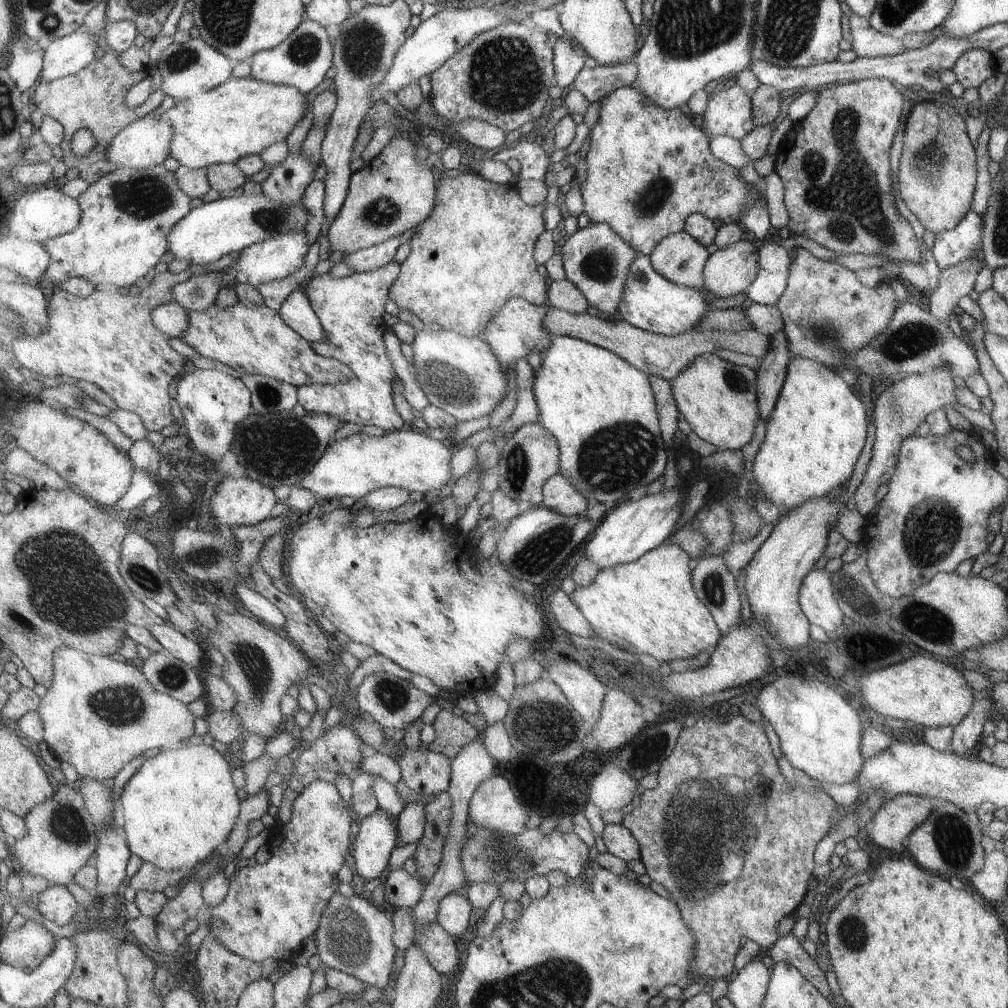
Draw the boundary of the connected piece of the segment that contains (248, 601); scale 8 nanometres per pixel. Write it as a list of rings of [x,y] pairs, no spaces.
[[[237,584],[235,586],[237,598],[239,602],[245,606],[245,610],[249,610],[253,616],[257,616],[261,622],[267,622],[275,628],[279,626],[287,626],[287,616],[283,614],[283,610],[279,606],[273,604],[273,600],[265,598],[261,592],[245,586],[245,584]]]

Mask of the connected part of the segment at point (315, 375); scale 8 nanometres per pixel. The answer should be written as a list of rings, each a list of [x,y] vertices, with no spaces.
[[[215,304],[205,312],[189,312],[191,328],[179,340],[195,346],[201,356],[213,358],[235,368],[241,376],[259,374],[283,380],[291,386],[327,386],[327,384],[347,384],[357,378],[355,370],[333,358],[325,358],[313,350],[313,344],[305,340],[297,330],[293,330],[281,316],[271,308],[255,306],[245,308],[243,304],[235,304],[233,308],[219,310]]]

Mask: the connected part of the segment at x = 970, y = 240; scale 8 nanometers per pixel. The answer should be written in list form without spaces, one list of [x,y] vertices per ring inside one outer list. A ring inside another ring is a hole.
[[[969,210],[955,228],[935,234],[931,254],[939,270],[955,266],[963,260],[983,262],[983,258],[979,258],[981,234],[983,234],[983,216],[975,214],[973,210]]]

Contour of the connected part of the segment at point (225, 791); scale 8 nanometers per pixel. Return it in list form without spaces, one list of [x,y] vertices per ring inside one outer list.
[[[177,746],[161,750],[159,756],[147,760],[141,770],[129,780],[121,798],[121,824],[129,834],[129,844],[133,854],[137,854],[145,864],[153,864],[167,872],[191,870],[199,862],[209,860],[217,850],[225,848],[225,842],[235,832],[239,816],[243,812],[243,802],[237,796],[233,784],[231,766],[223,754],[213,746]]]

